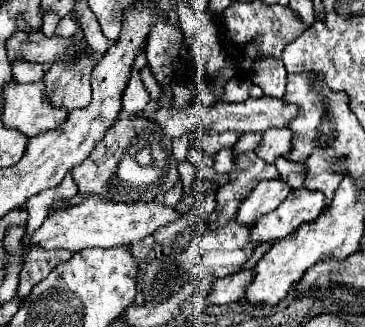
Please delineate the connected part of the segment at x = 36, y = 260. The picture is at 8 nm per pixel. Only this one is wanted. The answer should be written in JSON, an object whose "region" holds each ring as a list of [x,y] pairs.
{"region":[[[30,248],[26,254],[24,268],[20,272],[20,288],[18,288],[18,298],[26,298],[34,284],[38,284],[42,278],[46,278],[60,262],[70,260],[72,254],[68,250],[40,250],[40,248]]]}

